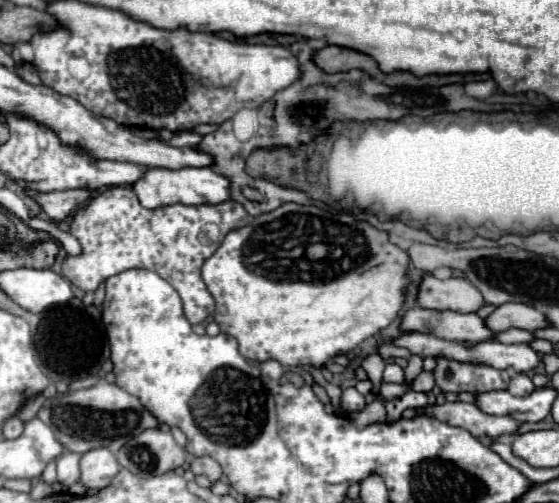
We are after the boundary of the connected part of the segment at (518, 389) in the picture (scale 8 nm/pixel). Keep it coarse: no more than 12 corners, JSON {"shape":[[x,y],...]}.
{"shape":[[524,373],[514,375],[508,391],[516,397],[530,395],[536,387]]}

